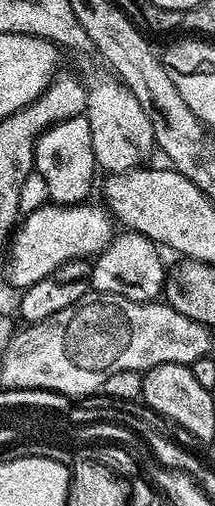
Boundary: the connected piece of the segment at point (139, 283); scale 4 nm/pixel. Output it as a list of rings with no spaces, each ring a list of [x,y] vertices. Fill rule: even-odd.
[[[123,231],[112,238],[107,248],[94,258],[91,265],[89,285],[96,293],[125,295],[125,299],[154,302],[164,292],[165,268],[158,254],[158,245],[145,235]]]

